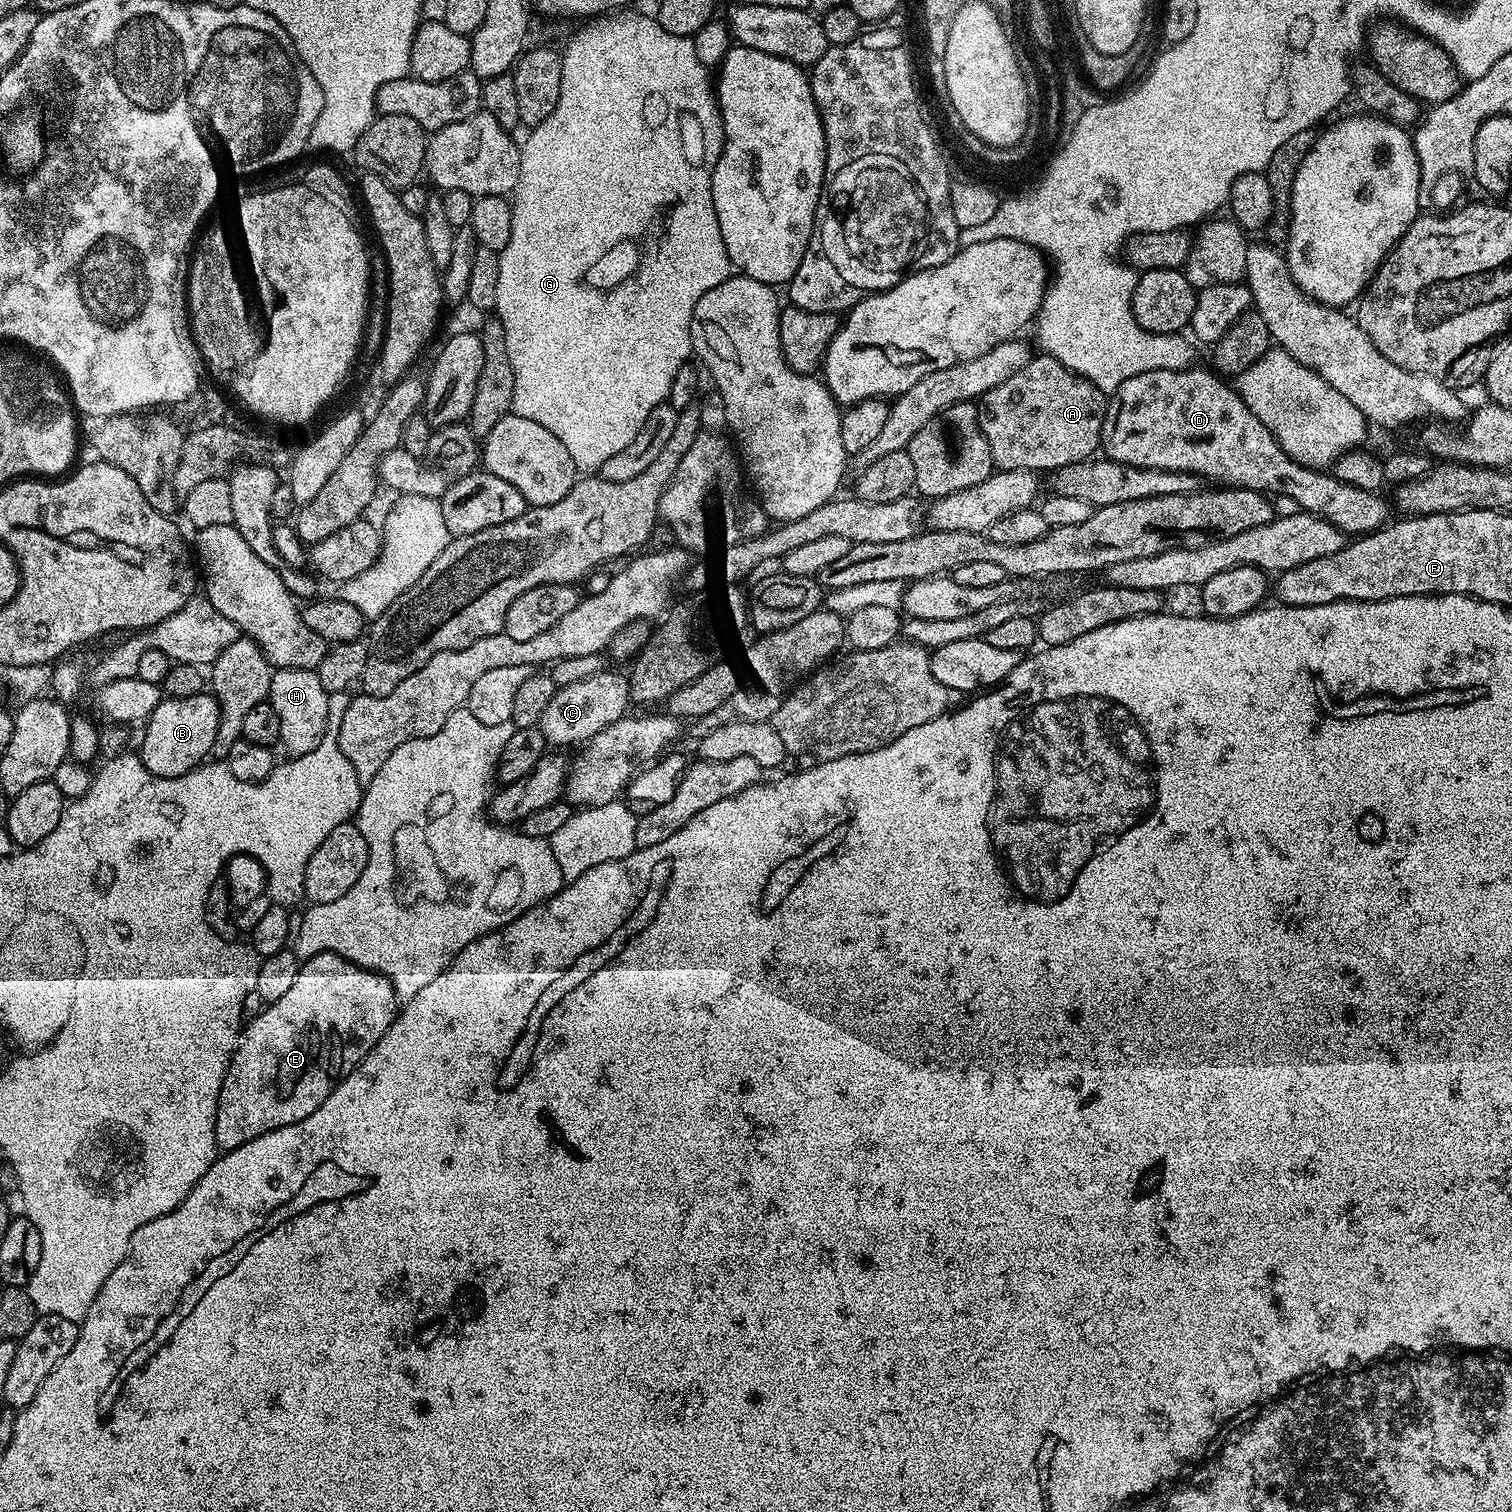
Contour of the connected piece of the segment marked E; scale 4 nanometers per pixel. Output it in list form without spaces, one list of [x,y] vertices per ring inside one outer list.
[[[323,952],[314,958],[303,961],[298,970],[298,978],[295,980],[294,986],[290,986],[290,991],[283,998],[278,998],[278,1002],[261,1007],[257,1015],[251,1017],[240,1029],[240,1037],[236,1043],[236,1048],[232,1051],[232,1057],[224,1075],[220,1101],[216,1111],[217,1149],[221,1153],[226,1153],[262,1134],[270,1134],[282,1126],[290,1126],[302,1122],[302,1118],[310,1118],[310,1114],[314,1114],[314,1110],[318,1110],[318,1106],[322,1106],[322,1102],[326,1102],[326,1098],[330,1098],[330,1094],[340,1082],[345,1080],[364,1061],[366,1054],[370,1054],[370,1050],[374,1050],[376,1043],[384,1037],[388,1027],[396,1020],[397,1011],[398,1001],[394,986],[381,972],[371,972],[368,968],[359,968],[358,965],[344,960],[333,952]]]

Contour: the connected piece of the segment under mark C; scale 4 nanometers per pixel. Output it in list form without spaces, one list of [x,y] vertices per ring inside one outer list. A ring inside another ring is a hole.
[[[603,670],[596,676],[589,676],[582,681],[570,682],[570,686],[557,688],[554,699],[546,706],[538,727],[549,745],[577,744],[580,746],[590,738],[594,738],[598,730],[606,730],[606,726],[622,719],[629,711],[631,699],[627,675],[623,671],[620,673]]]

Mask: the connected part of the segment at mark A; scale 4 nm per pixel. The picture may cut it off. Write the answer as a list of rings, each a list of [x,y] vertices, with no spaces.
[[[1036,354],[1030,363],[1022,366],[1022,370],[1006,378],[1002,386],[994,386],[994,390],[980,397],[978,407],[980,429],[990,446],[992,463],[999,471],[1028,468],[1037,474],[1051,474],[1062,466],[1070,466],[1097,455],[1108,400],[1101,388],[1095,388],[1090,381],[1062,366],[1062,362],[1047,354]]]

